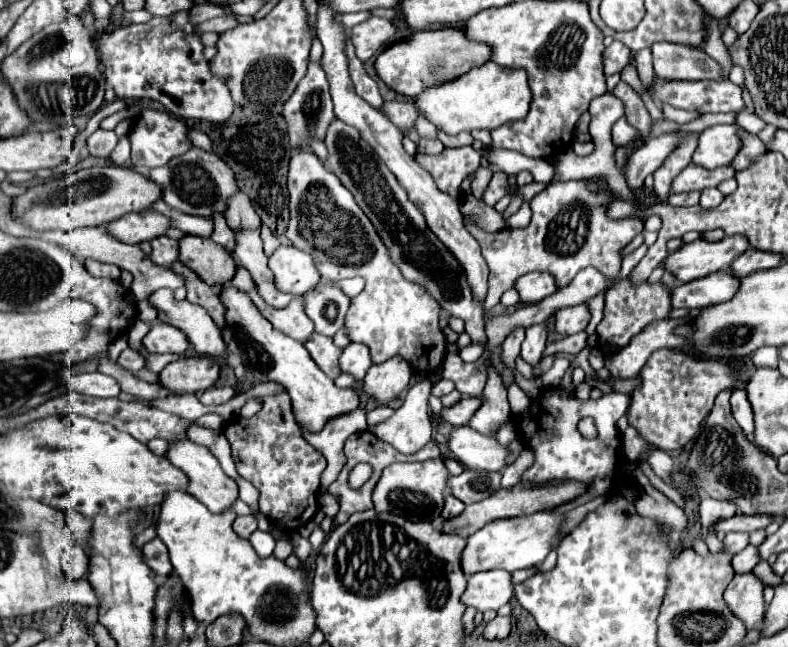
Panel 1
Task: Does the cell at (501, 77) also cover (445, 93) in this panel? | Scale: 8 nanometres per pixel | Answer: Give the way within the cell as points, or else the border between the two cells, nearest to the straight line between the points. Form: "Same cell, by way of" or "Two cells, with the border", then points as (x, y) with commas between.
Same cell, by way of (496, 89), (457, 94)

